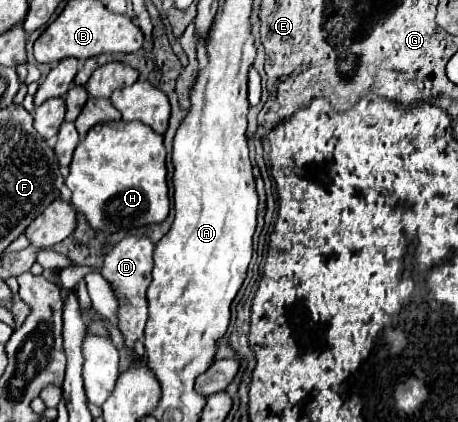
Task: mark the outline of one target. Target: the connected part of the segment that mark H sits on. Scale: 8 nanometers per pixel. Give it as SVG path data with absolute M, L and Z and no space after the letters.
M110 121L92 127L74 151L66 185L72 191L70 203L86 217L94 231L118 233L162 223L168 217L170 205L162 135L134 121Z

